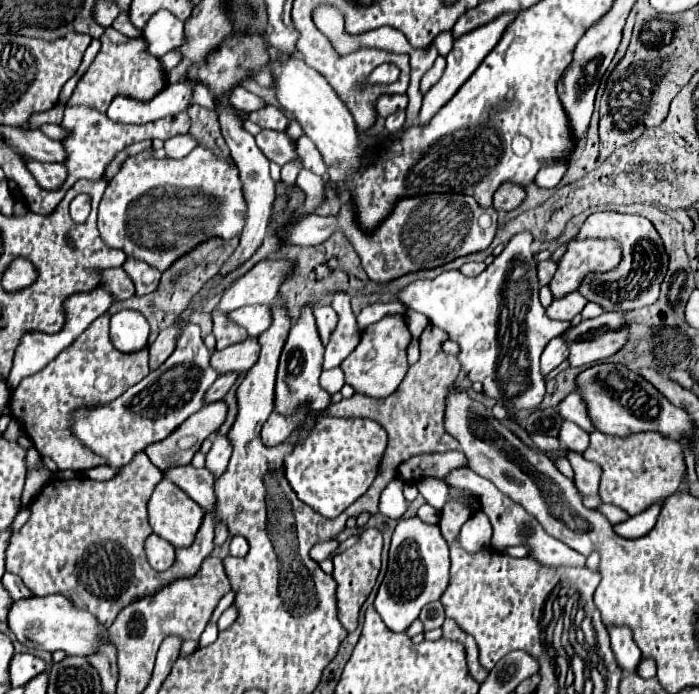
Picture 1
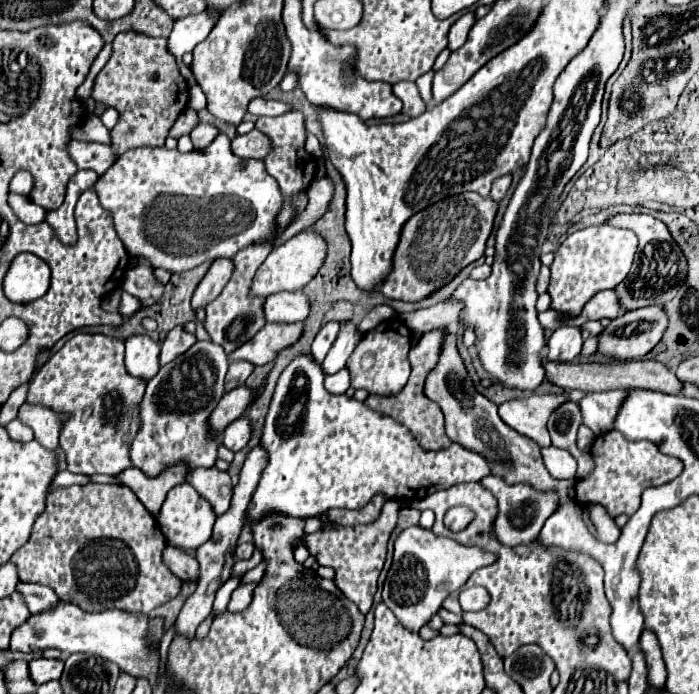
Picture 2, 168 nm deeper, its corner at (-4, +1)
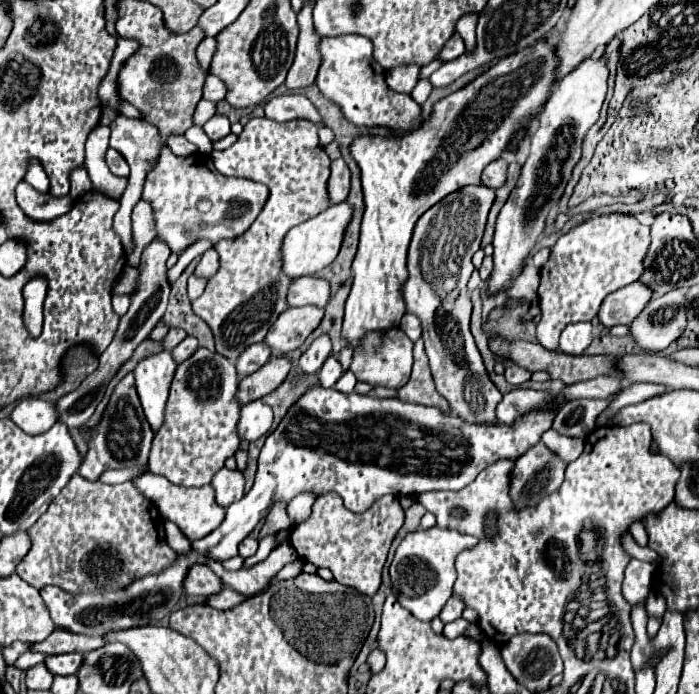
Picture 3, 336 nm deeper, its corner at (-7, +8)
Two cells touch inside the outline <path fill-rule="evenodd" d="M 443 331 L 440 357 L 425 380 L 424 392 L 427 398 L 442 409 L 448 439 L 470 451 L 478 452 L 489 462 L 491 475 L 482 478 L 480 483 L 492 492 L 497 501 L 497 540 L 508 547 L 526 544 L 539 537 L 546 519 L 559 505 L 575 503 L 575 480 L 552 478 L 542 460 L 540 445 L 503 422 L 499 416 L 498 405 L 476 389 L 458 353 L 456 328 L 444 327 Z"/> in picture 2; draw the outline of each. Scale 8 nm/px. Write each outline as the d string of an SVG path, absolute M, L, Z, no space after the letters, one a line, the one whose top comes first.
M444 327L443 344L436 367L425 380L426 397L440 406L445 417L445 430L451 442L478 452L488 460L491 475L500 476L507 484L527 484L536 491L557 491L559 505L575 503L573 500L575 480L556 480L548 473L540 454L540 445L528 436L519 434L503 422L499 416L499 407L476 389L460 354L458 353L456 328Z
M496 475L485 476L480 483L496 498L498 513L495 532L497 540L508 547L526 544L537 539L546 519L559 507L557 491L536 491L536 488L522 483L507 484Z

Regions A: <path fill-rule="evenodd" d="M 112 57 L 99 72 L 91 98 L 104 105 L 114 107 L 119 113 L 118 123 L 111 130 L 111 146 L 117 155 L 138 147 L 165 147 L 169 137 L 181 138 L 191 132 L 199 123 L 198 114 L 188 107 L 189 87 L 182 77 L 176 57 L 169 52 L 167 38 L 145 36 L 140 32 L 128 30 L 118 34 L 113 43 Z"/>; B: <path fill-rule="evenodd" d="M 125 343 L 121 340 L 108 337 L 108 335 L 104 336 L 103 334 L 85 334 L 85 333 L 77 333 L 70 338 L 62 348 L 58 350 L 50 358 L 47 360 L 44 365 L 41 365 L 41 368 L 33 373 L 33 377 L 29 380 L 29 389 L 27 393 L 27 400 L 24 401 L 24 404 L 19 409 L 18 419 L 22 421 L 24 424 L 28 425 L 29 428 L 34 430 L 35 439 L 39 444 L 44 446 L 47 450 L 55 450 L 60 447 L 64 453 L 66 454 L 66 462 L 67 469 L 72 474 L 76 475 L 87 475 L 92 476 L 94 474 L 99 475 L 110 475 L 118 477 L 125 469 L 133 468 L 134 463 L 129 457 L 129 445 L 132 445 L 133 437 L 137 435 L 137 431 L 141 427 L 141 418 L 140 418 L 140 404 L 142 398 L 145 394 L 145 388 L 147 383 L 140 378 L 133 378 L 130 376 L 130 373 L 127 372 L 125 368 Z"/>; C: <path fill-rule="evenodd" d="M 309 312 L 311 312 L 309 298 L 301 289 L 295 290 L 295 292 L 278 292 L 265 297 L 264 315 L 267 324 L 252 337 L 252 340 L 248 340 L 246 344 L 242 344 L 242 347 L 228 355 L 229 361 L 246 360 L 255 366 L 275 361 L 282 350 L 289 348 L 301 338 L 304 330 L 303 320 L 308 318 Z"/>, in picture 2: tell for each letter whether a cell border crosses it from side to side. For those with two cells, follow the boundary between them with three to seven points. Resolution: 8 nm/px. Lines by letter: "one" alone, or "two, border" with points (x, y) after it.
A: two, border (187, 106), (172, 122), (168, 129), (169, 136)
B: two, border (24, 401), (40, 403), (56, 412), (64, 412), (69, 415), (59, 433), (59, 446)
C: two, border (302, 321), (284, 323), (267, 323)

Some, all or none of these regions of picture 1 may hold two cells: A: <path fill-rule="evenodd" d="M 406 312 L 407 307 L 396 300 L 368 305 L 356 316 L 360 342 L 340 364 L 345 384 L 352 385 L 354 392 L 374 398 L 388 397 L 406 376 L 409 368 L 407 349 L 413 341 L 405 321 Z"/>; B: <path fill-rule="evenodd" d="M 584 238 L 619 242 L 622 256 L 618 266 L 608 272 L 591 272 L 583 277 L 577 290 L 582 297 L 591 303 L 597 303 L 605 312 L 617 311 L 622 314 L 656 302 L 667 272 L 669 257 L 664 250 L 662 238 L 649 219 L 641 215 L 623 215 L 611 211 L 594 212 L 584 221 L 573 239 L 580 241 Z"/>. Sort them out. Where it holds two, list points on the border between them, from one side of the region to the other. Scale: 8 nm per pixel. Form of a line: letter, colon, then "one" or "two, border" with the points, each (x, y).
A: two, border (404, 315), (400, 312), (384, 314), (360, 331)
B: one

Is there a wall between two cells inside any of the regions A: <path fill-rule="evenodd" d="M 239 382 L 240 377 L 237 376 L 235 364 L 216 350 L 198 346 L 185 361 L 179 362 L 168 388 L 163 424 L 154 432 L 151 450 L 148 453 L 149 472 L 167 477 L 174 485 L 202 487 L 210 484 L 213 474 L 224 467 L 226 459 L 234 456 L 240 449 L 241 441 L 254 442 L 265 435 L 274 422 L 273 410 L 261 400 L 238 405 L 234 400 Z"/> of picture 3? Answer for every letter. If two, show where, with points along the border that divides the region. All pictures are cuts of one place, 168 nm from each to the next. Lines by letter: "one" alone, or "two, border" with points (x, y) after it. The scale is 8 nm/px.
A: two, border (240, 406), (238, 421), (235, 426), (235, 432), (240, 441)

